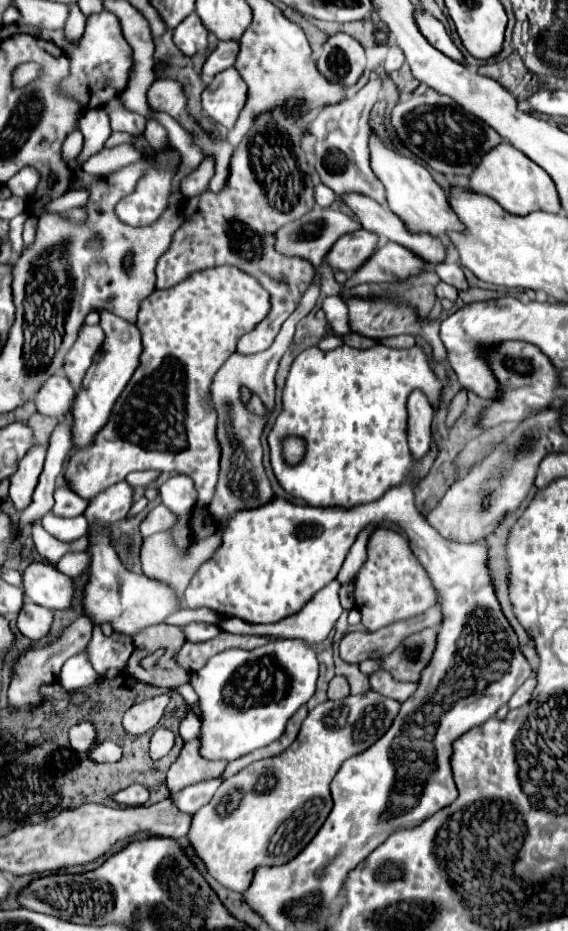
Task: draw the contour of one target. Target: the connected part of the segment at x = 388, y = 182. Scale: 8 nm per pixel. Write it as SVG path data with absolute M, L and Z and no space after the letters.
M374 134L370 136L370 150L372 150L372 170L386 186L386 200L390 210L404 222L410 234L426 232L434 238L440 238L446 246L450 246L450 232L464 232L466 226L460 222L456 212L452 210L446 192L440 184L432 178L432 174L412 158L400 156L388 150Z

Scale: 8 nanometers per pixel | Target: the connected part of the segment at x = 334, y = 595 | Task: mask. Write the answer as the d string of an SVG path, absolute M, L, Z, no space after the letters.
M332 580L328 586L318 590L306 602L306 606L300 612L296 612L296 614L292 614L292 616L288 616L280 622L274 622L274 624L250 624L250 622L244 622L244 620L236 618L236 616L230 616L230 618L222 618L218 622L218 626L222 626L222 630L232 632L232 634L262 634L262 636L272 636L272 638L302 638L302 640L306 640L308 644L314 646L314 644L328 638L328 634L334 628L338 616L342 614L342 606L338 602L338 590L340 590L340 582Z

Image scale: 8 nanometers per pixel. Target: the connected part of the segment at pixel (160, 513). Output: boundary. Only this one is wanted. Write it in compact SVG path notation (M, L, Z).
M164 504L152 508L139 526L140 534L143 536L143 544L146 538L150 538L154 534L170 532L172 526L176 526L176 522L178 522L176 514L172 514L172 510L168 510Z

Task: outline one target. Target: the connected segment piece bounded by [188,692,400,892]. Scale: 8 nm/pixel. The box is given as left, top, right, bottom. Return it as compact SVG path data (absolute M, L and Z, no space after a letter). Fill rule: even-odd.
M376 692L352 694L336 702L326 700L306 716L300 734L290 748L286 748L282 754L274 758L258 760L242 768L238 774L226 778L222 786L216 790L214 798L194 814L192 828L188 832L190 844L194 846L196 854L204 860L208 872L226 888L246 892L252 884L256 868L284 864L290 858L294 858L300 852L300 848L304 848L306 842L312 840L312 836L318 832L318 828L330 814L332 810L330 782L338 768L342 766L342 762L348 760L350 756L368 750L376 740L380 740L392 726L398 712L400 702L390 700Z

